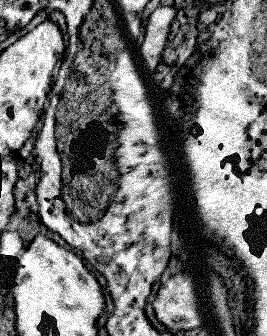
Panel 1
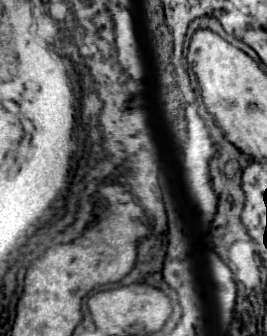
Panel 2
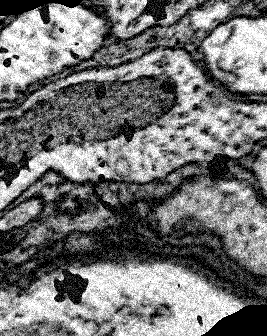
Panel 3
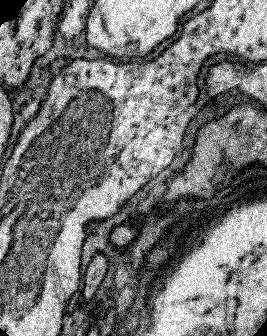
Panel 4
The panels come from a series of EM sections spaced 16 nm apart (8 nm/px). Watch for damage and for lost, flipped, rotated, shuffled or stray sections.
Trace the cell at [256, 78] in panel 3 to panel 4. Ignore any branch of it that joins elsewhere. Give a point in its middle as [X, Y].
[140, 9]

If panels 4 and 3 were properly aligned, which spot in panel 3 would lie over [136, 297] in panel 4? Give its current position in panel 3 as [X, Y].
[32, 261]

